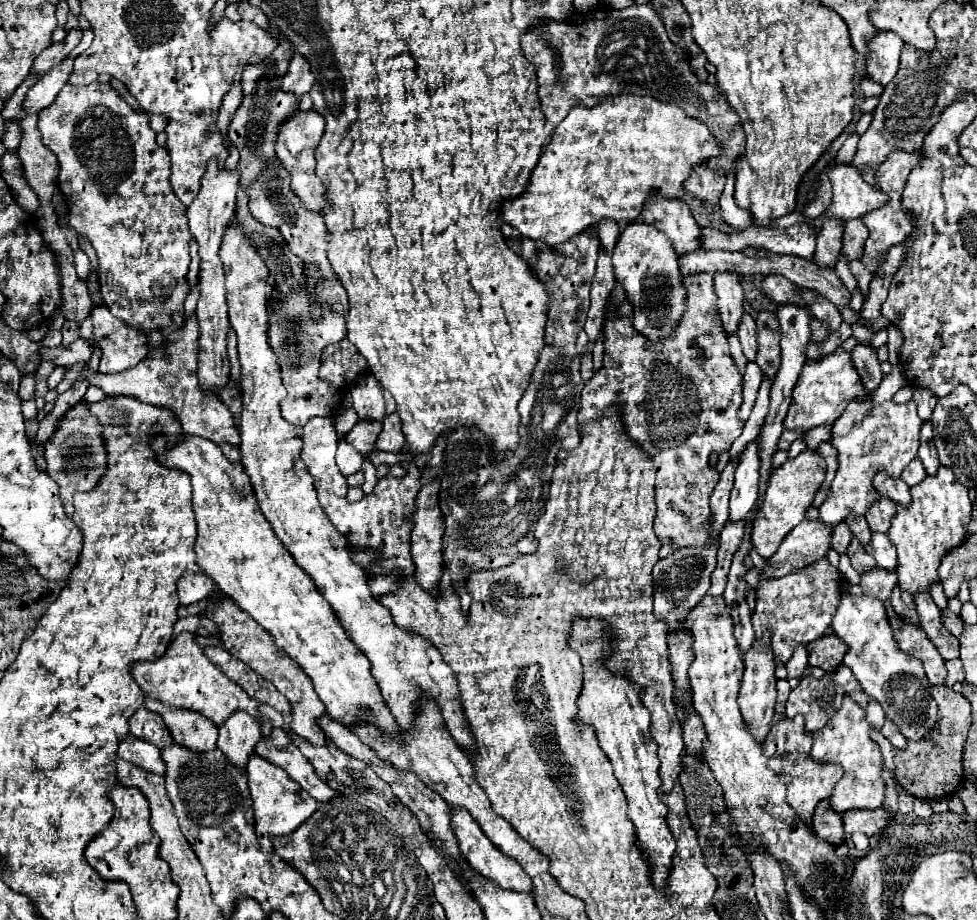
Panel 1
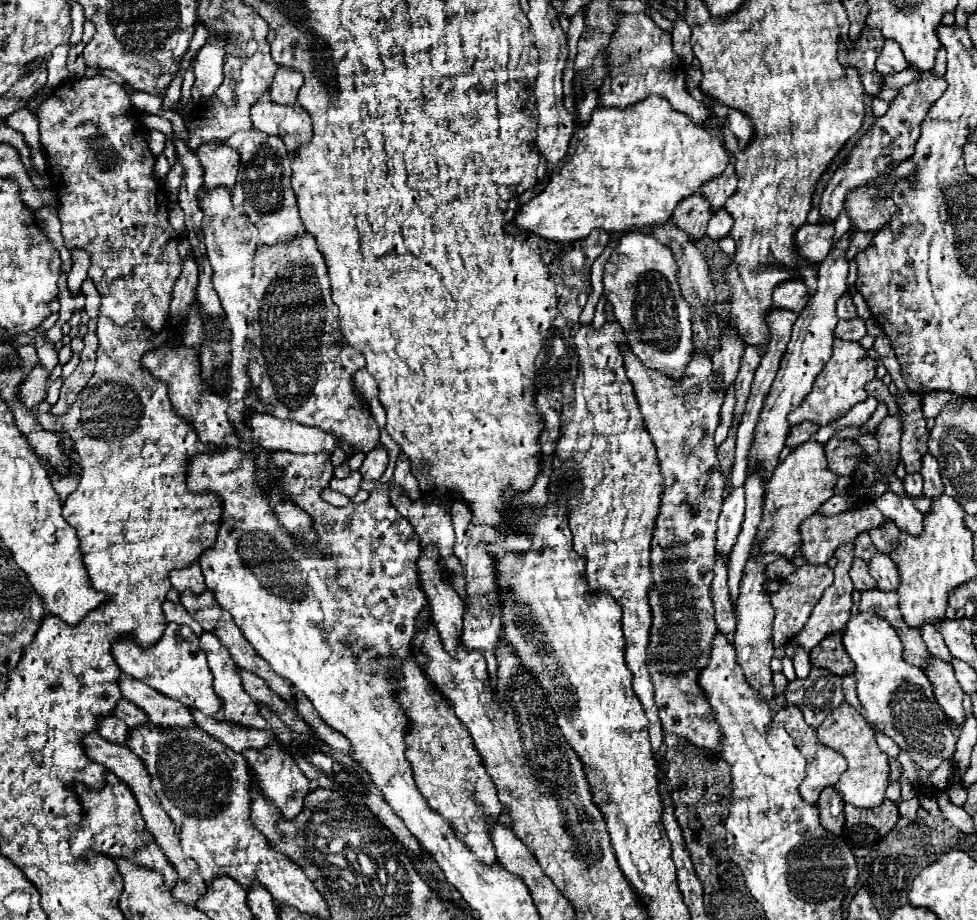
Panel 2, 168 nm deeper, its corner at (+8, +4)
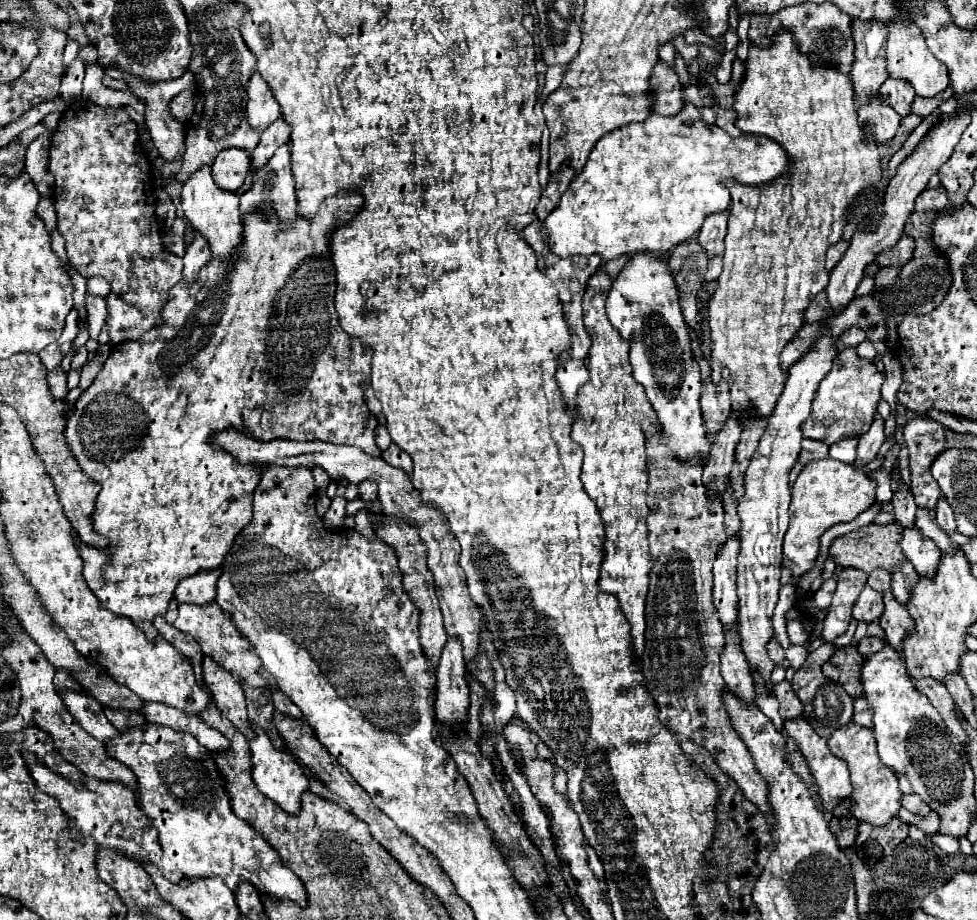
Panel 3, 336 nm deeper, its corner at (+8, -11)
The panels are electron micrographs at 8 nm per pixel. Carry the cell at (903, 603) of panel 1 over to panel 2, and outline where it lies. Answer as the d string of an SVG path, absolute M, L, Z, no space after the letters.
M924 622L924 624L920 626L920 634L922 634L922 640L924 640L924 644L926 644L926 648L928 648L930 654L934 654L934 656L938 654L938 656L940 656L942 660L946 660L946 662L952 660L952 656L950 656L946 644L944 644L940 632L938 632L932 624Z

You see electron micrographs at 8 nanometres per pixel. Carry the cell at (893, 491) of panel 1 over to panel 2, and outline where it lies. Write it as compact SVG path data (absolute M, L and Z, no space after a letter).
M892 490L874 498L876 508L890 520L896 522L898 528L906 528L910 532L922 532L922 512L914 508L914 504Z

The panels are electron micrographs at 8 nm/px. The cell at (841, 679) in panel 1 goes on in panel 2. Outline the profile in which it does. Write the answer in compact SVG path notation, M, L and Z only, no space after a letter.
M854 674L844 676L842 682L844 682L844 684L842 684L842 688L844 688L844 700L860 712L860 710L862 710L862 704L860 704L858 698L856 698L856 678L854 678Z

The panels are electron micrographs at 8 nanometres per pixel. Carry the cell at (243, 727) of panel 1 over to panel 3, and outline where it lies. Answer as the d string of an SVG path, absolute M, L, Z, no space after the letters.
M204 657L202 669L204 669L204 685L212 693L222 717L230 719L238 731L242 731L248 739L252 739L252 729L248 723L240 681L236 681L230 675L230 671L226 671L210 657Z

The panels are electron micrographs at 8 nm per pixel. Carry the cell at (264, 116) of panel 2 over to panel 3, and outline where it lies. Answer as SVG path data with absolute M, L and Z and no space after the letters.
M258 71L252 73L246 93L248 93L248 103L246 103L248 123L252 125L252 129L262 133L276 119L274 93L270 91L268 83L262 79L262 75Z

